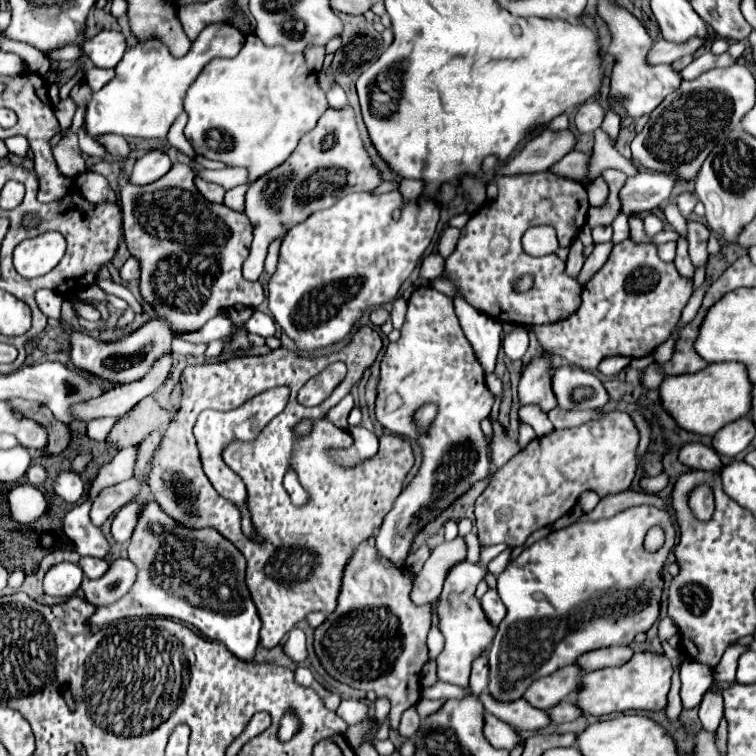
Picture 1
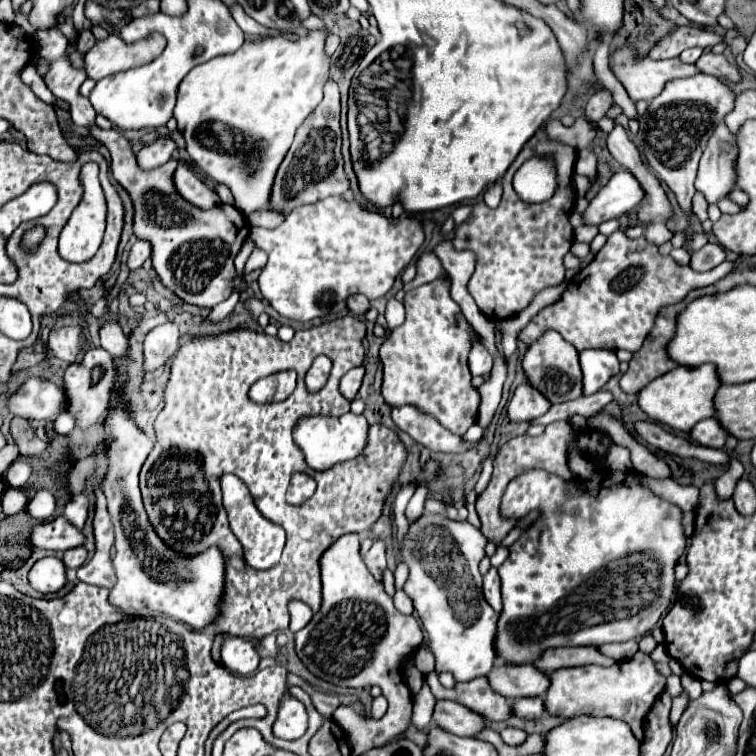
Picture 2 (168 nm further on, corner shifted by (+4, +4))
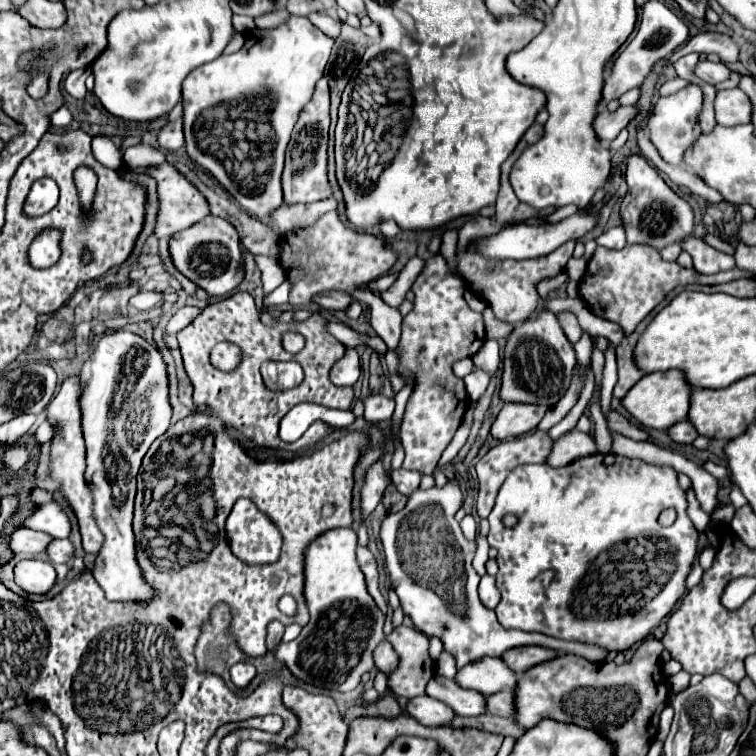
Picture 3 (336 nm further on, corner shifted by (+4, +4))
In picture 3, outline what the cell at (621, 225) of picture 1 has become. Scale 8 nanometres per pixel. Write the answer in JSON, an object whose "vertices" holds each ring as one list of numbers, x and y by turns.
{"vertices":[[686,237,684,241,680,241,682,249,690,253,692,261,694,261,694,269,698,273,704,275,712,275,718,271,726,271,734,267,734,257,728,253,722,253,714,247,710,247,708,243,704,243,698,237]]}

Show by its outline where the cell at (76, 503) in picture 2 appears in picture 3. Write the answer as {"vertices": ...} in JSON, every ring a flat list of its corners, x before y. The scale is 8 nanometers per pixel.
{"vertices":[[46,503,46,505,40,505,24,521,24,527,44,531,56,539,68,539,70,531,72,531,72,521,64,507,60,507,56,503]]}

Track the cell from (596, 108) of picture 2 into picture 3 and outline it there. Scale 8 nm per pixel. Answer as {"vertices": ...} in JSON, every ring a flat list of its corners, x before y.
{"vertices":[[648,1,644,5,644,13,642,13,642,21,640,21,640,29,638,29,636,37,618,55,618,59,614,61,612,73,604,79,600,107,606,107,608,101,618,99,626,91,630,91,634,87,640,87,640,83,654,69,654,65,658,61,664,61,676,47,684,45,686,41,688,41,688,27,662,1]]}

